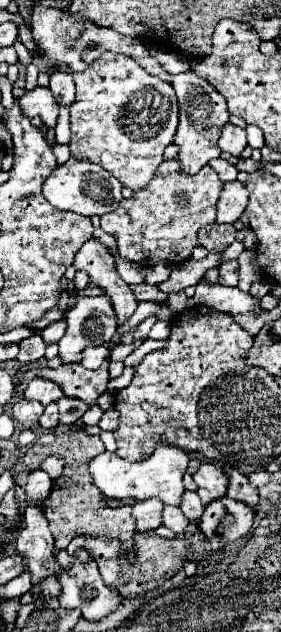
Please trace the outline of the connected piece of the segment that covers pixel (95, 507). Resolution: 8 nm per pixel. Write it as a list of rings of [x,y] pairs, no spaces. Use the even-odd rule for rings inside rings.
[[[68,430],[64,434],[42,434],[24,454],[24,462],[30,470],[40,468],[42,458],[50,456],[50,454],[60,454],[66,462],[64,472],[60,478],[54,480],[52,484],[52,492],[48,494],[48,498],[40,504],[48,522],[50,522],[50,530],[54,534],[56,540],[56,550],[66,548],[68,542],[78,536],[78,534],[96,534],[96,536],[114,536],[122,540],[122,550],[130,550],[132,548],[132,536],[136,530],[136,522],[132,518],[132,510],[130,504],[122,504],[120,508],[108,508],[106,504],[102,504],[102,494],[100,490],[96,490],[96,486],[90,482],[90,474],[88,474],[88,462],[98,456],[100,452],[104,452],[104,444],[98,436],[88,436],[82,430]]]

